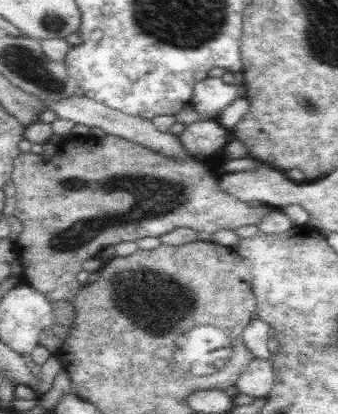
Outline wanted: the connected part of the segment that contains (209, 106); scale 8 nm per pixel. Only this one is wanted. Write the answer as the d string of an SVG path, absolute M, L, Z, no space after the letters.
M207 77L195 85L190 104L201 119L216 120L223 108L238 98L236 86L237 84L227 85L221 78Z

